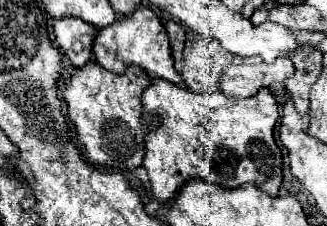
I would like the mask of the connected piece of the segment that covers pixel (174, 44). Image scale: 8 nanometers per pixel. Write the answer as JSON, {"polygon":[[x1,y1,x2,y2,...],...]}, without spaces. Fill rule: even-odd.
{"polygon":[[170,20,170,22,166,22,166,30,168,30,168,36,170,36,172,58,174,58,174,62,180,62,182,60,182,50,184,50,184,40,186,40,184,28,182,28,182,24]]}

